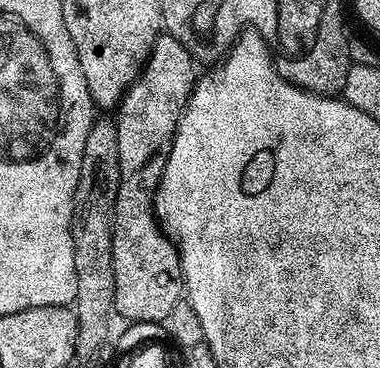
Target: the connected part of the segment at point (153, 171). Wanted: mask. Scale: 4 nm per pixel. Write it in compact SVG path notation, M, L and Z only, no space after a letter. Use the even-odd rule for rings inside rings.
M166 32L160 33L159 37L155 39L147 62L143 65L143 71L140 72L134 84L123 95L123 100L117 107L119 115L115 114L113 118L117 130L117 145L120 153L120 186L117 188L115 226L112 228L113 277L116 281L115 312L127 317L131 324L137 324L137 322L155 322L155 324L161 324L169 316L169 312L173 312L173 308L180 305L181 299L185 294L183 269L179 263L179 251L176 250L174 242L163 233L163 228L159 225L159 220L155 216L155 191L159 188L159 181L161 180L163 169L167 163L167 157L171 151L171 142L175 138L175 129L179 127L179 117L183 115L183 110L187 106L189 96L195 88L197 81L195 69L197 69L197 63L192 58L190 52L181 44L181 40L177 40L173 35Z

